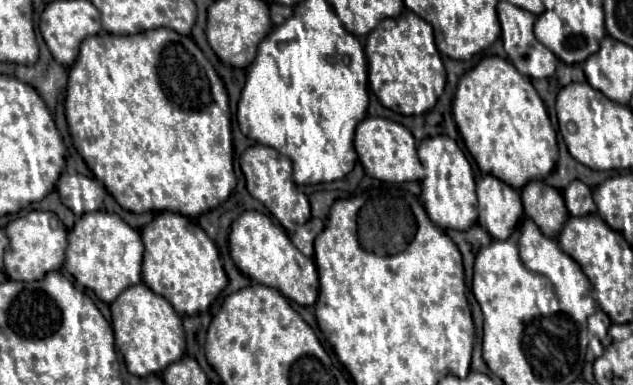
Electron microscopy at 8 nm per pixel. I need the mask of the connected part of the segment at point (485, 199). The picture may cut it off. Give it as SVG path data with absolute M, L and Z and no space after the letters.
M483 175L477 181L479 225L493 239L507 239L523 217L523 205L517 189L511 189L493 175Z

